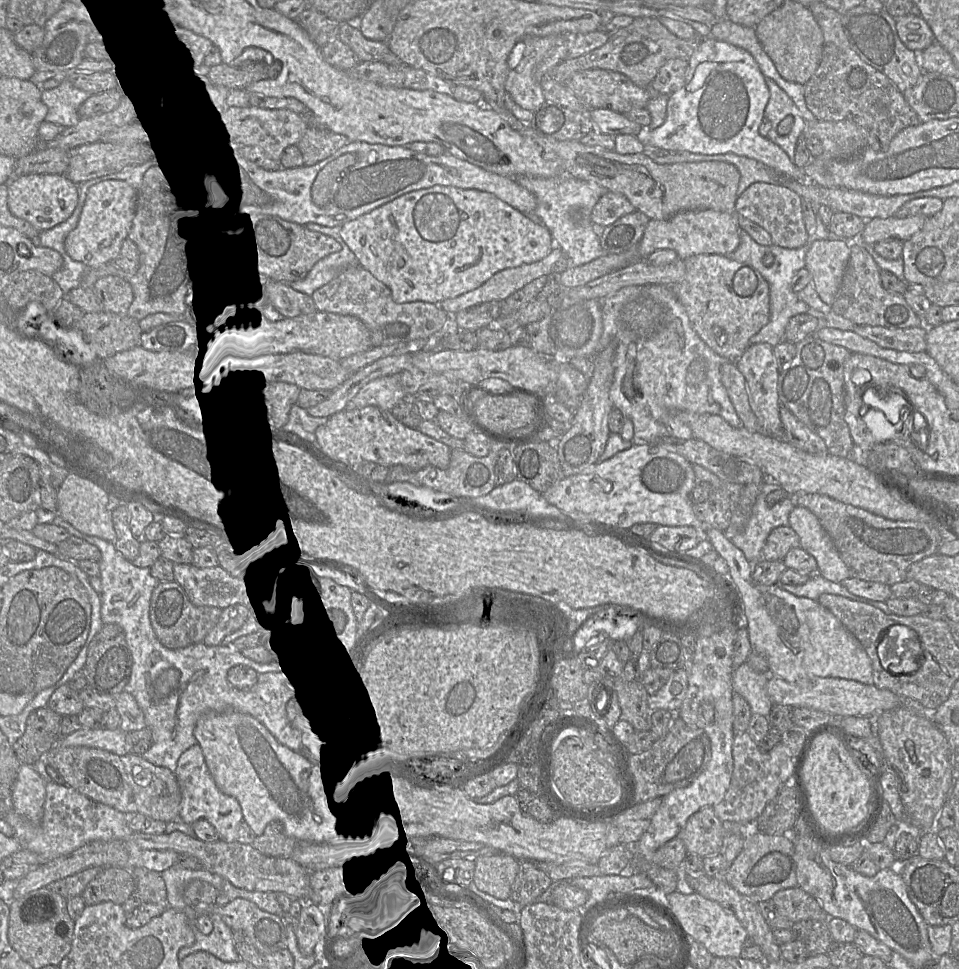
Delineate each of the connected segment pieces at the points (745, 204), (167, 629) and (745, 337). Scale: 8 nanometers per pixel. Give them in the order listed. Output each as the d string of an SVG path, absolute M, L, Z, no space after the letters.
M757 182L750 185L738 198L735 212L765 229L772 243L783 248L796 249L806 244L808 233L803 221L802 198L779 184Z
M174 580L159 582L150 600L150 621L160 643L168 649L181 649L204 641L219 621L222 609L193 605L185 590Z
M701 254L684 259L685 276L672 286L690 323L699 337L718 355L729 362L737 362L750 345L750 338L758 333L770 319L769 284L753 266L735 261L728 256Z

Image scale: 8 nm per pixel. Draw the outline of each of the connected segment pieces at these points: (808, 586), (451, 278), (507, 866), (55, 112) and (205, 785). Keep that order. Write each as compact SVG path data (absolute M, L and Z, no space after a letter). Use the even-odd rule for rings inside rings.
M819 573L810 575L810 579L802 585L788 585L780 582L777 584L779 584L781 589L799 597L818 600L821 594L836 594L854 601L859 601L874 606L883 611L885 614L892 614L886 602L874 601L857 596L849 592L841 583L828 581Z
M443 185L403 194L343 224L340 236L356 256L358 265L386 285L398 304L415 301L440 304L476 289L501 270L537 262L555 247L544 224L533 221L494 194Z
M506 853L480 856L475 860L473 883L494 898L510 898L520 861Z
M68 74L57 87L41 92L41 99L48 108L45 121L62 127L74 126L81 120L78 109L92 95L74 87L67 79Z
M198 743L181 754L174 774L181 792L179 816L182 821L193 825L197 820L205 819L214 826L219 840L237 842L239 825L244 820L241 806L235 798L222 793L218 789Z

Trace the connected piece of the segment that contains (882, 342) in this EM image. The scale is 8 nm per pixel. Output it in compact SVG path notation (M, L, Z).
M855 325L853 332L886 349L925 352L927 347L927 327L886 328L883 326Z

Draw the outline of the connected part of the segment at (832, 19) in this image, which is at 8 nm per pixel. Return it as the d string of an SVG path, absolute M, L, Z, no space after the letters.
M824 2L808 6L823 33L821 62L813 76L804 84L805 103L819 121L848 120L867 133L868 147L886 150L892 139L903 129L922 123L909 106L902 92L881 72L863 62L851 48L842 27L842 15Z

